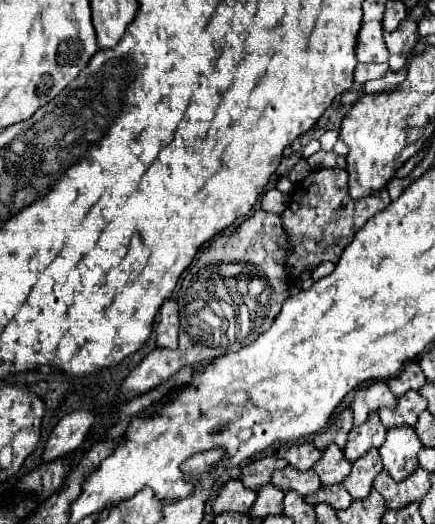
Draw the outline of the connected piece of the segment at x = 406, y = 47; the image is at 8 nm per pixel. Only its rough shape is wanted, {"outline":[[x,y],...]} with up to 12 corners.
{"outline":[[407,16],[384,32],[389,68],[401,70],[417,44],[417,20]]}

